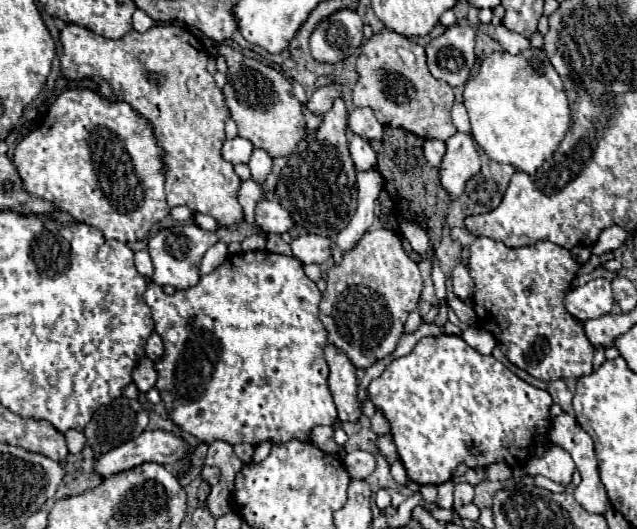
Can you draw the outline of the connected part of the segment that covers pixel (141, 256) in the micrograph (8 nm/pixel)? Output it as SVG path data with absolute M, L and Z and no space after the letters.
M147 250L135 252L135 266L137 266L137 270L139 270L147 280L151 280L153 264L151 264L151 258L149 258L149 252L147 252Z

